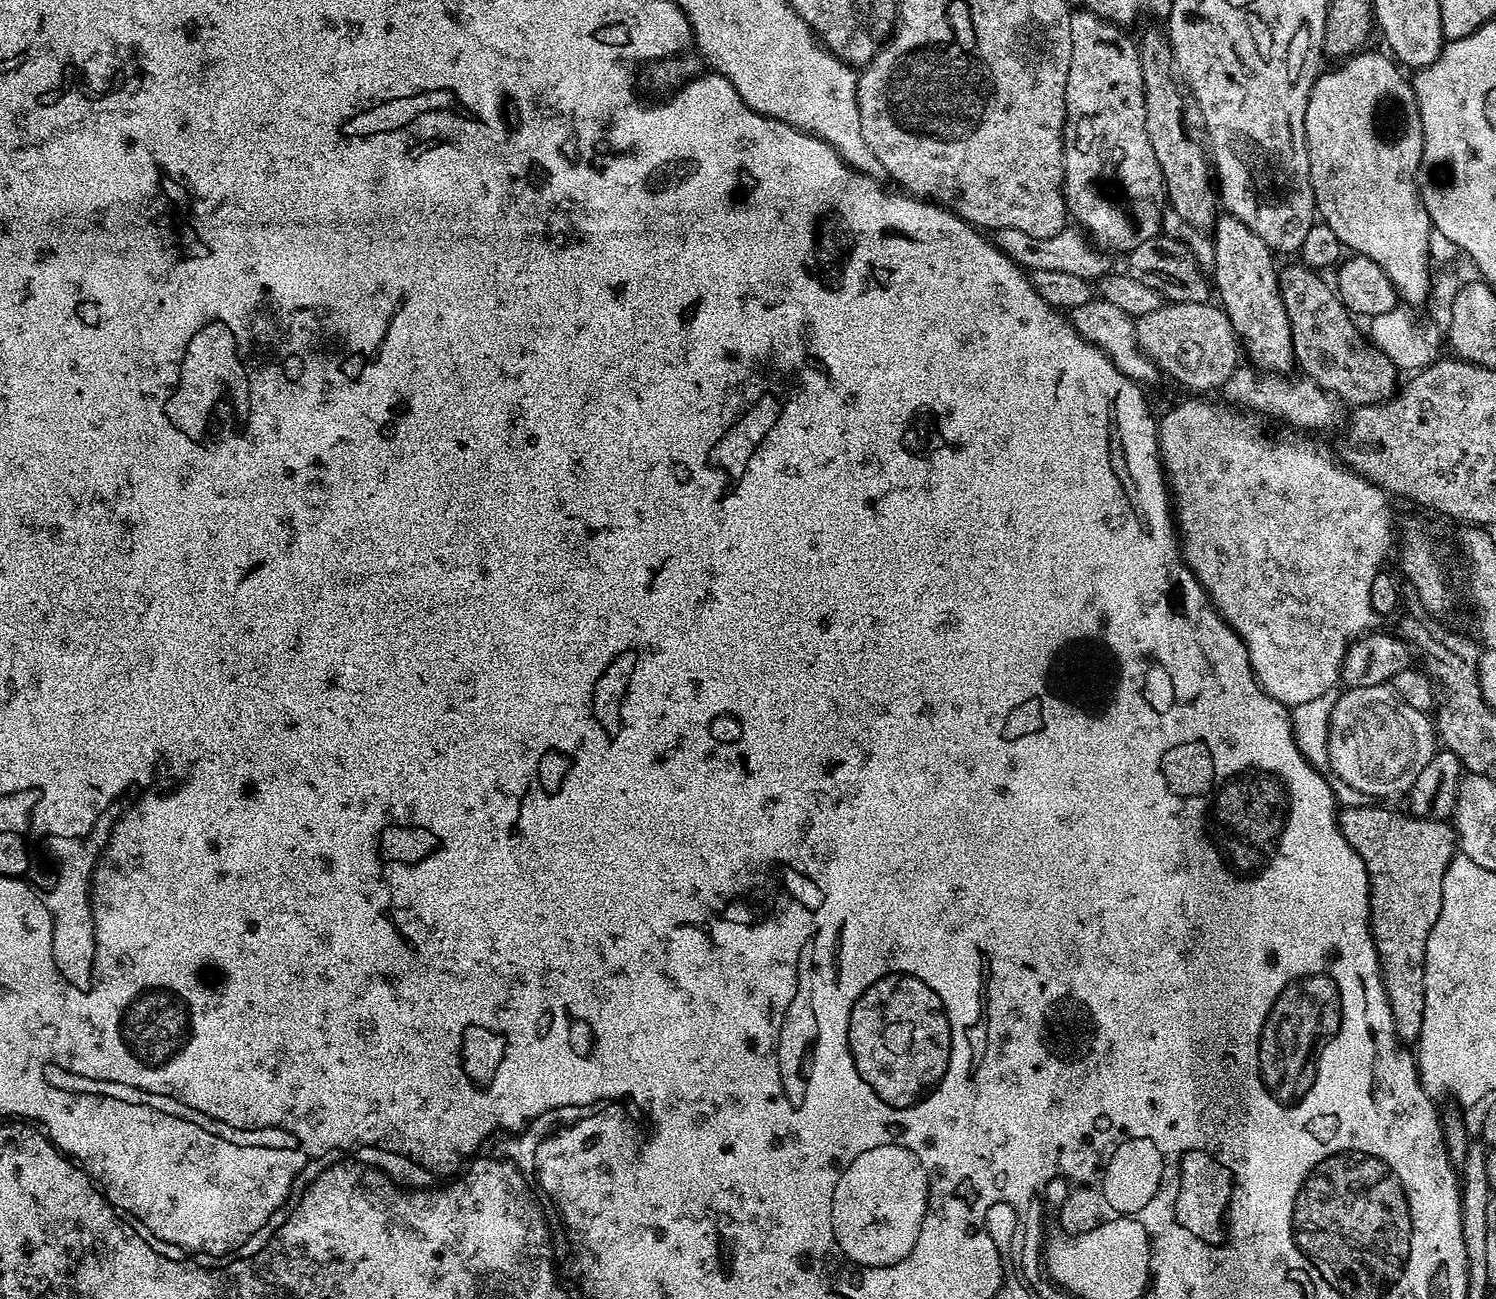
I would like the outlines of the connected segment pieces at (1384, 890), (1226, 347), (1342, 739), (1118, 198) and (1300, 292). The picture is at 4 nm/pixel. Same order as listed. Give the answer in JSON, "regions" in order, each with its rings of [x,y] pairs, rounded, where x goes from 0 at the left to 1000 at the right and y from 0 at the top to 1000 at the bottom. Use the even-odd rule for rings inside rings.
{"regions":[[[[901,622],[895,626],[894,634],[896,641],[902,648],[902,651],[910,661],[914,671],[914,682],[916,684],[916,711],[917,722],[920,725],[920,734],[922,736],[922,751],[925,752],[925,761],[928,763],[928,770],[930,772],[930,783],[933,788],[933,796],[936,801],[949,801],[952,784],[952,738],[953,737],[953,725],[956,722],[956,716],[959,716],[959,710],[961,710],[961,704],[964,701],[964,679],[971,659],[975,656],[973,638],[968,631],[953,631],[951,628],[945,628],[936,625],[930,625],[928,622]]],[[[779,233],[770,242],[766,242],[759,246],[759,262],[762,269],[771,278],[779,290],[784,289],[791,299],[797,299],[797,303],[807,303],[809,299],[816,299],[822,291],[822,288],[830,279],[830,265],[826,261],[824,249],[821,247],[818,238],[812,233],[785,234]]],[[[922,527],[915,530],[902,530],[894,535],[888,560],[888,590],[891,598],[893,597],[905,609],[912,613],[925,613],[936,604],[936,610],[940,611],[961,578],[961,567],[958,555],[953,549],[941,543],[930,529]]],[[[719,8],[715,14],[715,32],[717,41],[715,42],[715,51],[713,60],[713,91],[711,92],[711,156],[714,159],[715,164],[722,163],[721,172],[726,176],[727,181],[733,187],[738,186],[741,190],[745,191],[749,196],[753,196],[758,192],[763,186],[776,181],[775,168],[777,159],[779,154],[779,145],[777,131],[774,128],[774,122],[771,122],[771,112],[769,112],[769,106],[766,103],[766,82],[765,81],[765,64],[763,63],[763,51],[762,50],[762,38],[759,30],[753,28],[751,21],[743,18],[737,15],[734,11]]],[[[869,202],[862,204],[859,209],[858,207],[855,210],[856,226],[862,245],[862,257],[868,286],[878,293],[882,299],[892,306],[894,309],[899,308],[901,313],[926,310],[926,306],[930,306],[934,301],[934,284],[926,273],[922,271],[922,268],[913,262],[912,265],[908,254],[906,253],[906,248],[907,247],[904,241],[902,240],[901,236],[896,232],[895,224],[888,216],[888,219],[882,212],[884,212],[882,209]]]]}

